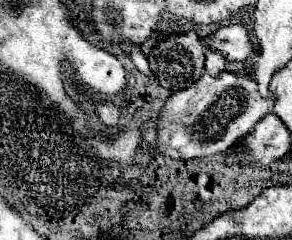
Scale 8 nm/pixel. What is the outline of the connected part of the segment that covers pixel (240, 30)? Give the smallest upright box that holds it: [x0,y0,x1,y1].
[207,22,255,62]

